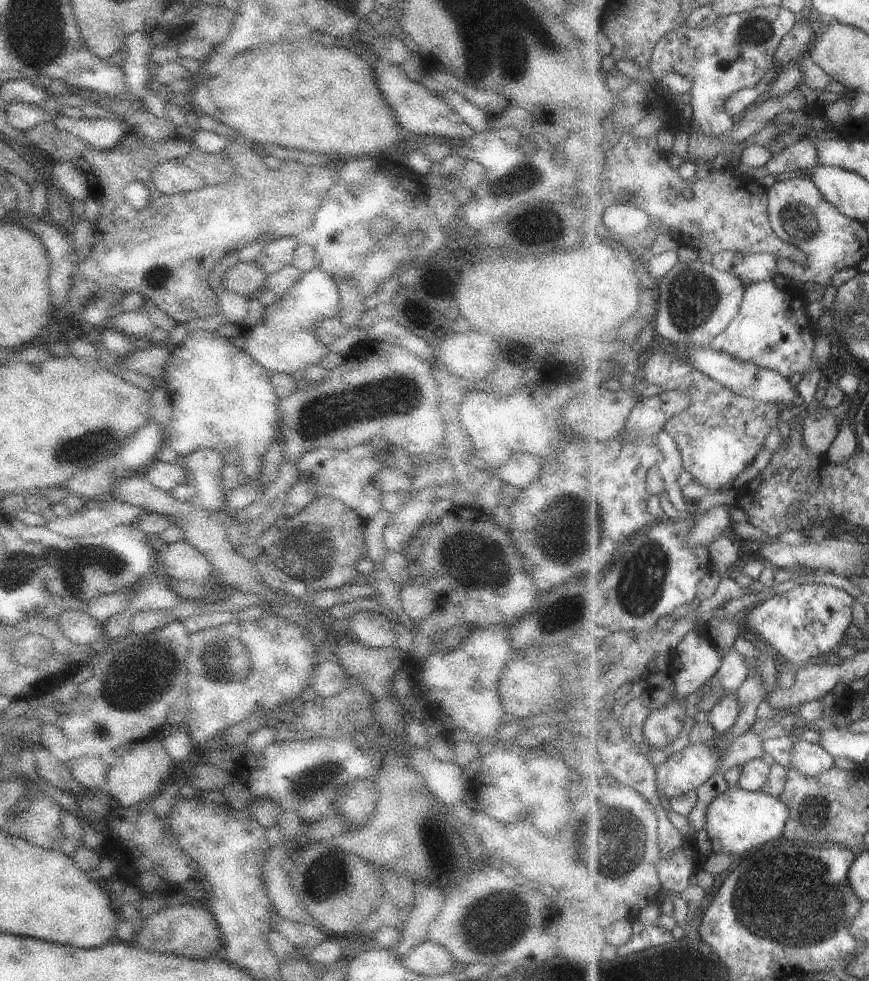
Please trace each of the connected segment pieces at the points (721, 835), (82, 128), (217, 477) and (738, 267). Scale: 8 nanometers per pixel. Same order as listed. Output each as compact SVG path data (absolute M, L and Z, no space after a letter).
M738 785L730 787L708 806L705 829L716 852L747 856L758 846L784 837L792 815L790 805L782 797L772 796L764 789L749 791Z
M58 114L54 118L54 124L59 129L64 129L82 140L88 142L88 146L96 146L98 150L114 148L120 138L124 138L127 132L126 126L120 120L108 120L108 118L75 119Z
M201 448L187 456L185 467L193 474L199 496L197 501L210 512L230 514L226 495L229 493L222 486L221 474L226 466L224 453L218 449Z
M758 253L744 256L736 261L731 269L749 287L751 284L768 281L774 279L774 276L778 276L779 261L778 256L774 256L774 254Z

